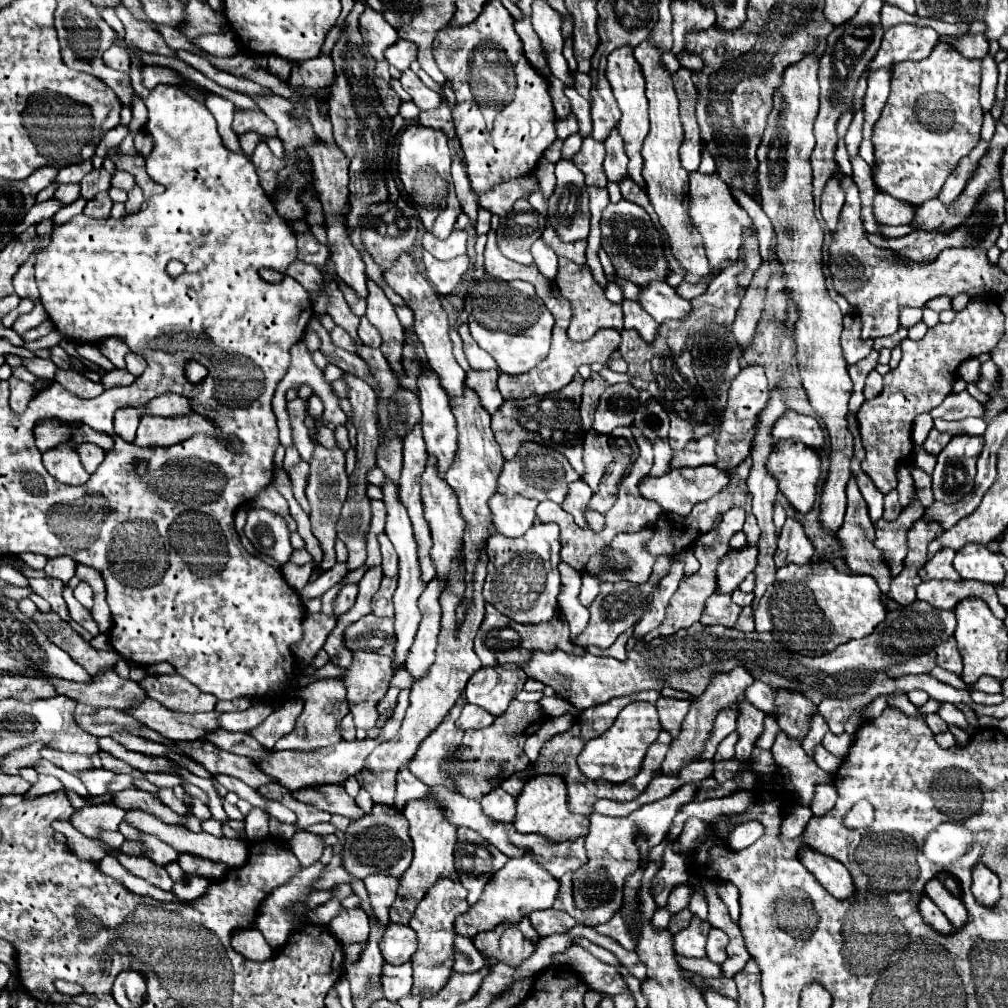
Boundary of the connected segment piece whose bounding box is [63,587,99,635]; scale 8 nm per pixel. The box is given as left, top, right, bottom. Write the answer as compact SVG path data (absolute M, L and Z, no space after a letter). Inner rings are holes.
M65 587L65 591L63 591L63 597L65 597L65 601L67 601L67 607L69 607L69 615L71 615L71 619L73 621L77 621L79 625L83 625L91 635L99 635L99 627L97 627L97 623L93 621L93 617L91 617L91 613L73 597L73 591L69 589L69 587Z

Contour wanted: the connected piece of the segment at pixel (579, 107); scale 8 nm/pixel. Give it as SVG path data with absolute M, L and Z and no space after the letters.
M565 87L565 93L567 93L567 97L571 99L571 111L573 111L573 115L577 117L577 121L579 121L579 125L581 125L579 135L581 135L581 137L591 135L593 121L589 121L589 109L591 109L589 101L585 101L583 97L579 97L579 93L575 91L575 87Z

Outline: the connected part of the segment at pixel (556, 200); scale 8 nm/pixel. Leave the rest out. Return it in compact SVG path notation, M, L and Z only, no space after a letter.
M561 159L555 165L555 175L557 175L557 187L547 201L547 221L553 225L557 237L561 237L561 241L565 243L587 239L589 235L589 197L587 197L585 177L571 161L565 161L565 159Z

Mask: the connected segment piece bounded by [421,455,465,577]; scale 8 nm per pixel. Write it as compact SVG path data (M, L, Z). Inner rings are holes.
M433 455L427 457L425 471L421 475L421 499L425 507L425 519L431 527L431 537L433 537L433 547L431 547L431 557L437 567L437 575L449 575L451 563L463 555L463 531L465 531L465 521L459 513L457 507L457 495L445 481L437 475L437 459Z

